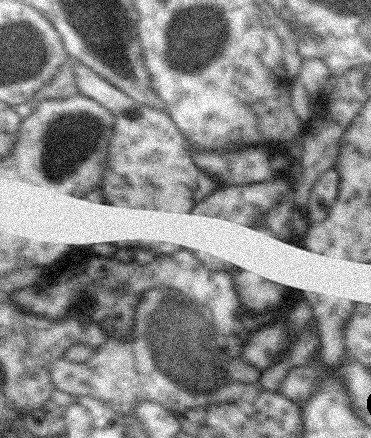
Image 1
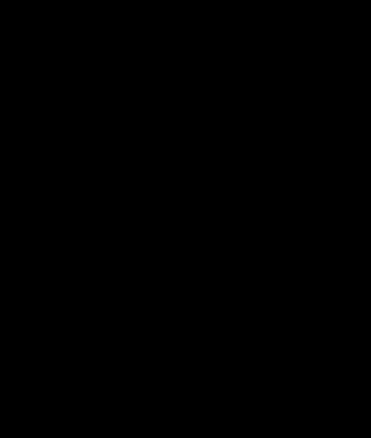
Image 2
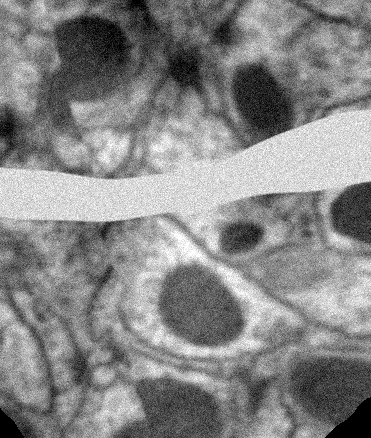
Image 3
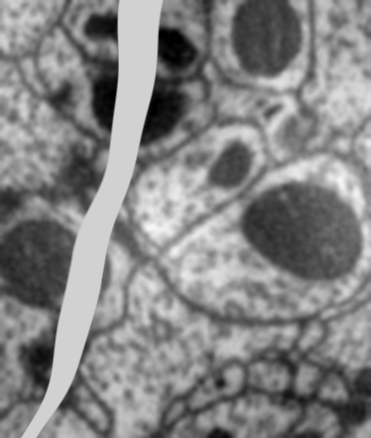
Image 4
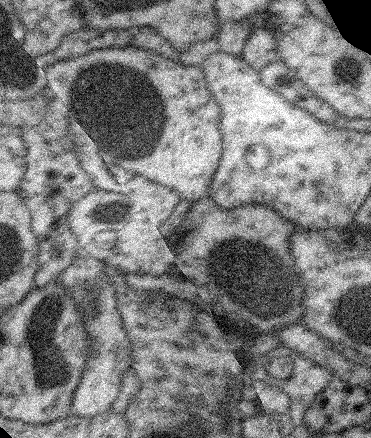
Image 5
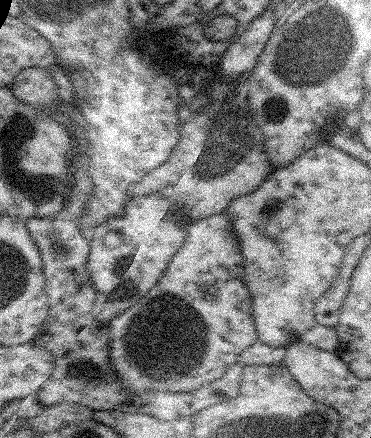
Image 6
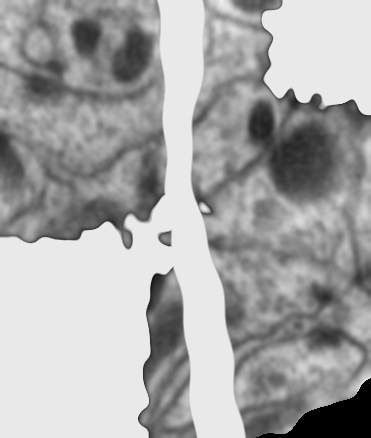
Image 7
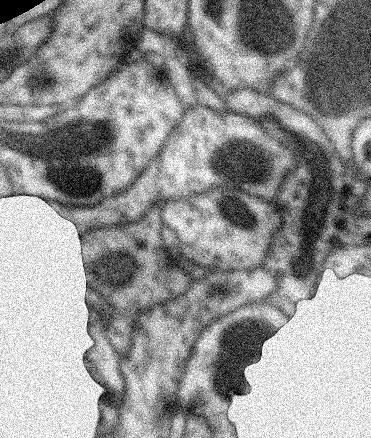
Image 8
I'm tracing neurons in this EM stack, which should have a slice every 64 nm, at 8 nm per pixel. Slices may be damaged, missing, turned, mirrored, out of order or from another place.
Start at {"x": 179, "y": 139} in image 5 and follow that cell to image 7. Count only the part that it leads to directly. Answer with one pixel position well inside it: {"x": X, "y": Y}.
{"x": 300, "y": 192}

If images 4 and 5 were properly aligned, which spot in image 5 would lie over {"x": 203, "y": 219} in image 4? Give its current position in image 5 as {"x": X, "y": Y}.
{"x": 148, "y": 180}

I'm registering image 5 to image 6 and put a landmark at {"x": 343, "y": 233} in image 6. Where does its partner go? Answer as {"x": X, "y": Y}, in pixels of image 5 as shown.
{"x": 323, "y": 136}

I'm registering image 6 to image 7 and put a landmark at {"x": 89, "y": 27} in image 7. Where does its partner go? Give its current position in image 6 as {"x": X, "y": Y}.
{"x": 17, "y": 132}

